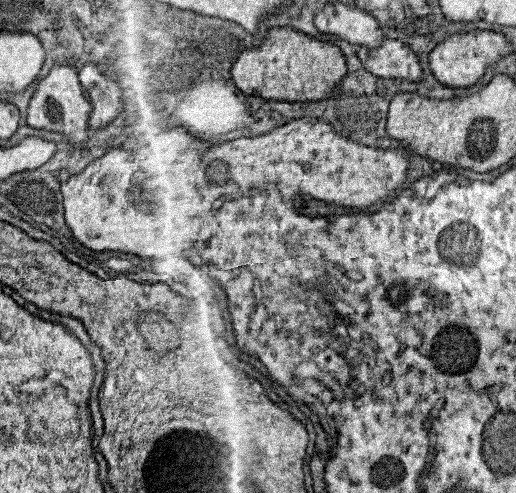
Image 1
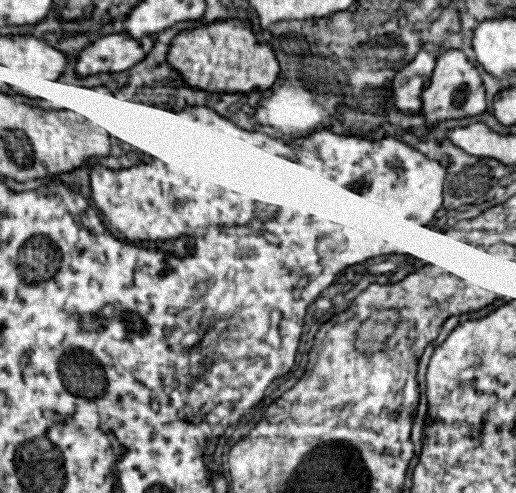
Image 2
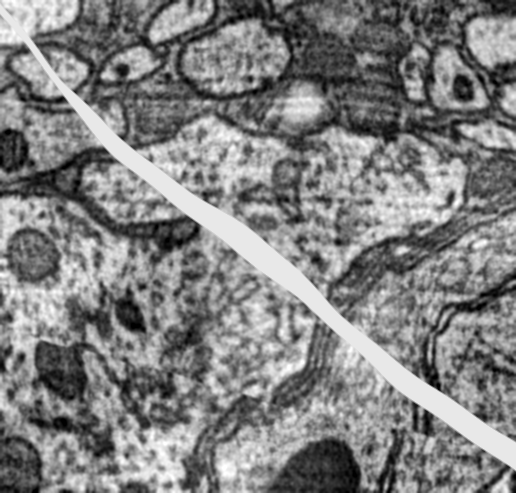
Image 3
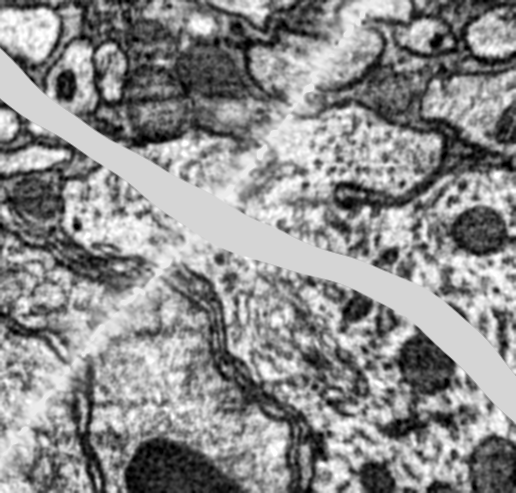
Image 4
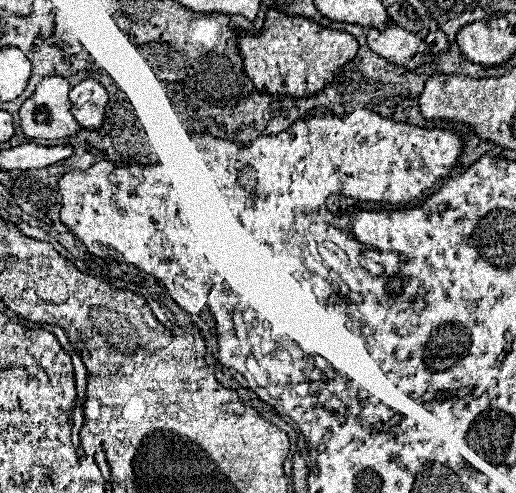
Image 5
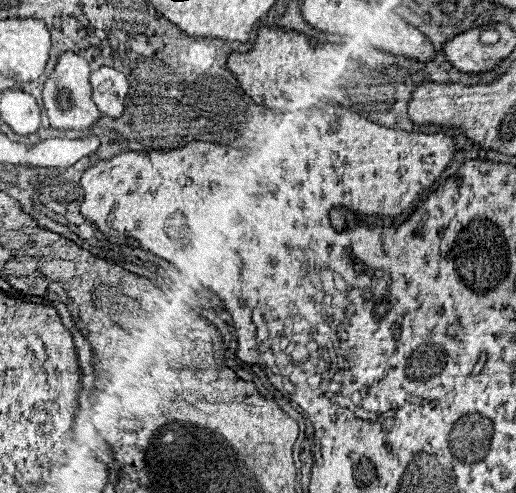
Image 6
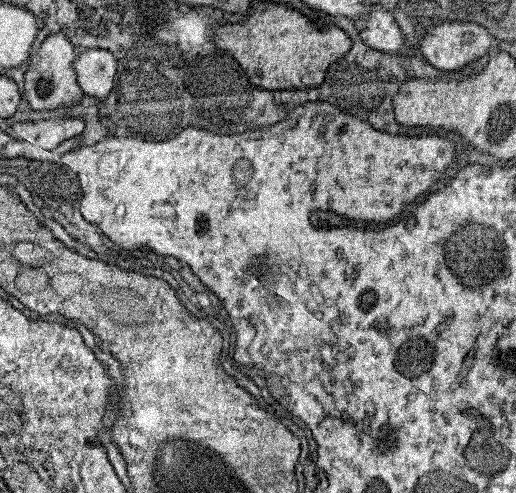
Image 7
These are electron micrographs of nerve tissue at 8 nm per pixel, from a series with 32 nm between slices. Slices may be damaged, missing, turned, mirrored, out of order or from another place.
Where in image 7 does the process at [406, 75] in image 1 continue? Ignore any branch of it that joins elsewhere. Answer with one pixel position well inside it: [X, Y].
[379, 31]

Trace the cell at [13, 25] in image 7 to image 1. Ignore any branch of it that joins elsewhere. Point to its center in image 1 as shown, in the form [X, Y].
[11, 63]

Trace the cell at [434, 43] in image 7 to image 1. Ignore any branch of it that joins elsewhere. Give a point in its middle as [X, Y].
[461, 62]

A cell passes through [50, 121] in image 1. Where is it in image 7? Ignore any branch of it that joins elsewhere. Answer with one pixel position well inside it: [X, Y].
[50, 81]

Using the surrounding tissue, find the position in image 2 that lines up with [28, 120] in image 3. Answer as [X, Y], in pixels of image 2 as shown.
[23, 115]

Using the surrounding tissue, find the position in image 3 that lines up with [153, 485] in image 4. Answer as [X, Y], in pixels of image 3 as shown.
[334, 483]

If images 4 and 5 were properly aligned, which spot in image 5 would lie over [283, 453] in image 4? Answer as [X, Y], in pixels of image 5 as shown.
[279, 464]

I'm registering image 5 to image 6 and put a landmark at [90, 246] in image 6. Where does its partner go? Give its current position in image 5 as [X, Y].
[75, 258]

